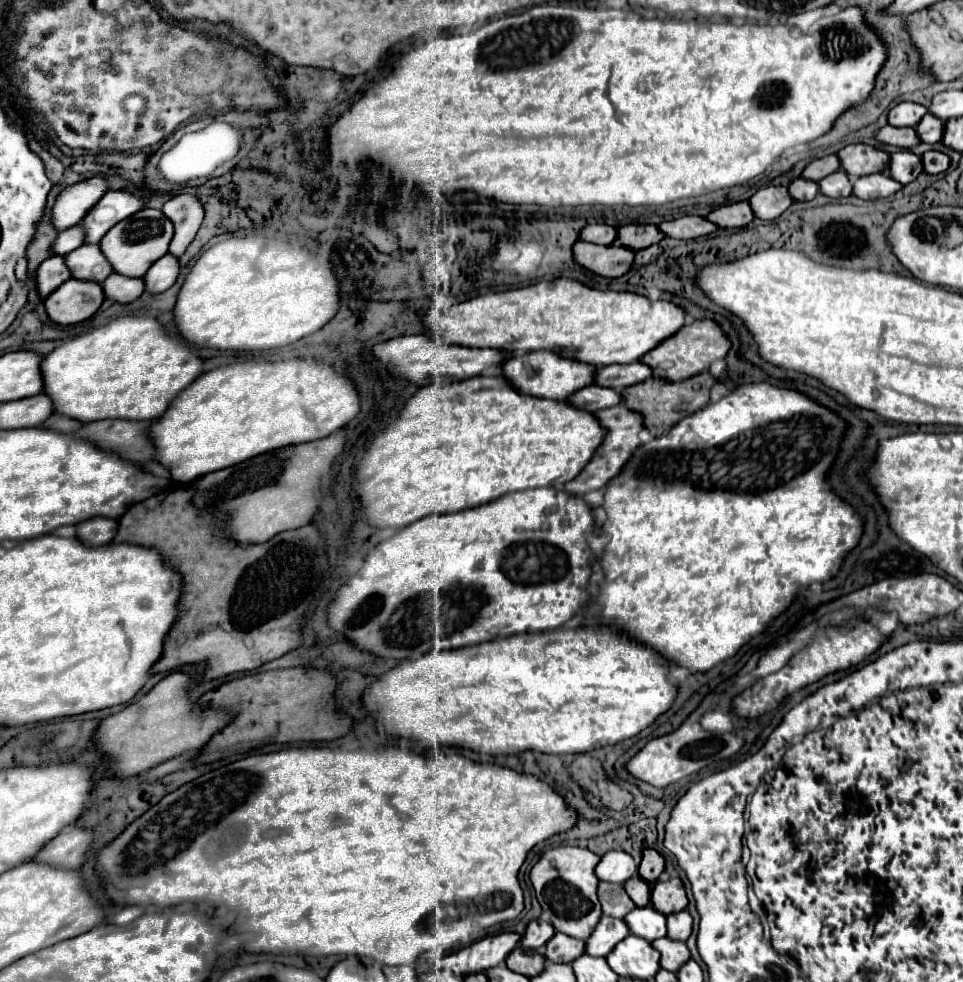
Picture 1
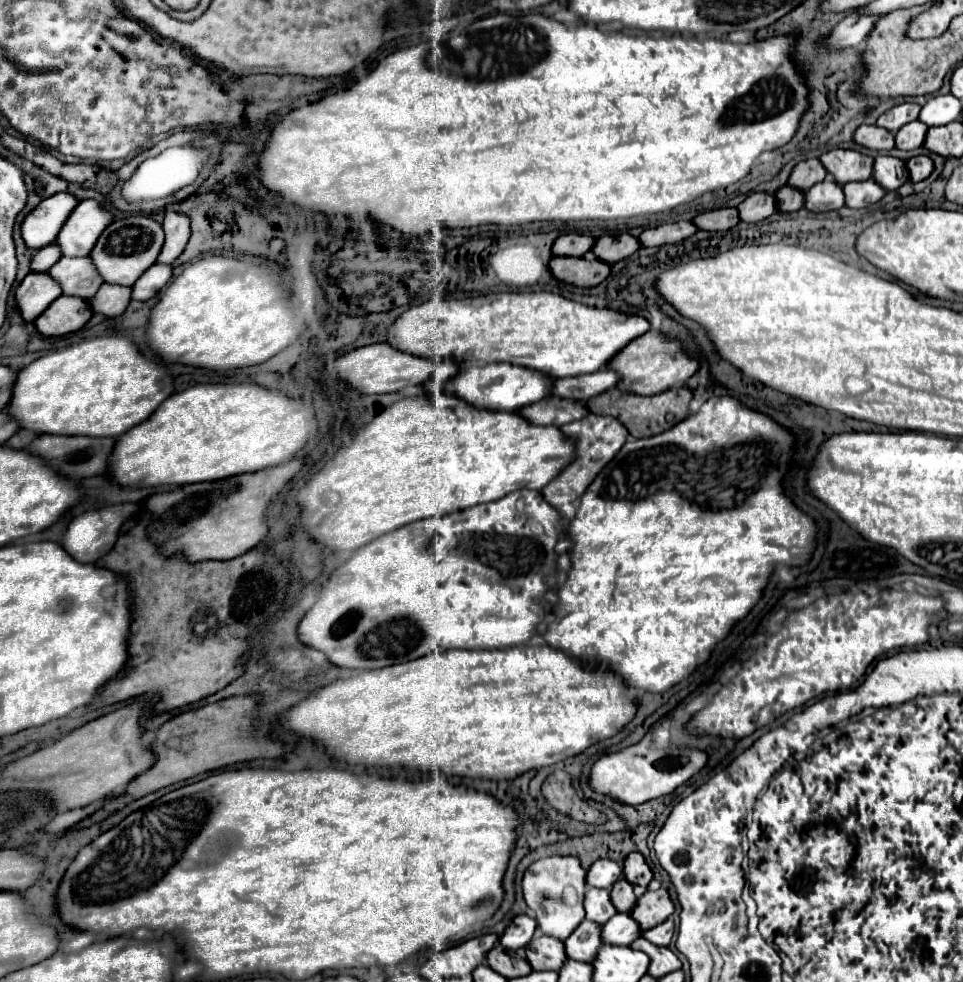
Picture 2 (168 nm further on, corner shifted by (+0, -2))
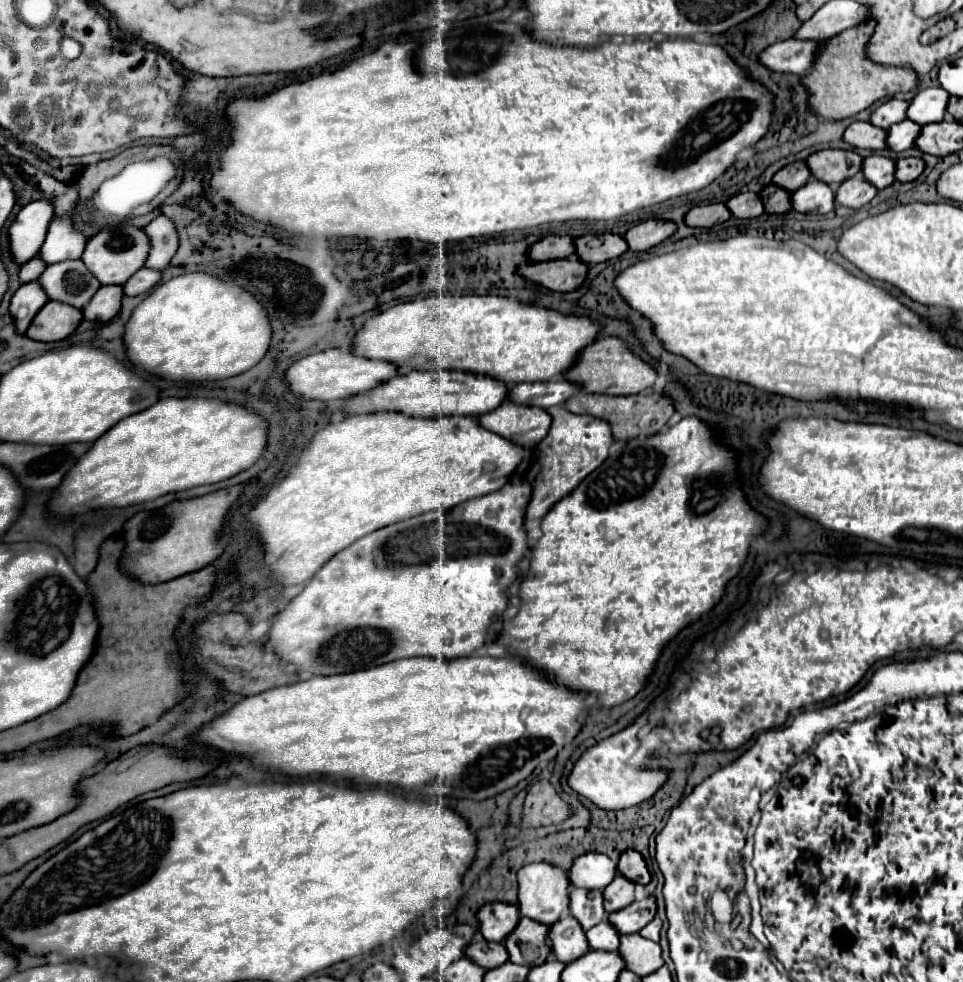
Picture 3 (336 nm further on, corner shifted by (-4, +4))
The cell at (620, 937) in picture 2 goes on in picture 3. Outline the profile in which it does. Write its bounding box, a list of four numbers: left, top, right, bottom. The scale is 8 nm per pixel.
[586,921,620,951]

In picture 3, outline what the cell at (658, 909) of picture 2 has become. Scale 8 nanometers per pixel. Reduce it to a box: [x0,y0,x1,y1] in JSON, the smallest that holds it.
[608,897,656,935]

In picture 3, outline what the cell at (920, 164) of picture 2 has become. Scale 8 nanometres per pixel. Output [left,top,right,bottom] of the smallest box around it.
[894,157,924,183]

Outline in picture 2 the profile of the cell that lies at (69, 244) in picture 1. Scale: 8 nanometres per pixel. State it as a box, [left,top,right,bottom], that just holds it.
[30,243,62,273]

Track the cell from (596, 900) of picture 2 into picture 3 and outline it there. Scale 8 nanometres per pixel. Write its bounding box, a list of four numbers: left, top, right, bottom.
[570,889,606,931]

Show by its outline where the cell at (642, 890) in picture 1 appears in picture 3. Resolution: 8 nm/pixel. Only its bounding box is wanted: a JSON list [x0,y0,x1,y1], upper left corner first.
[602,875,634,913]

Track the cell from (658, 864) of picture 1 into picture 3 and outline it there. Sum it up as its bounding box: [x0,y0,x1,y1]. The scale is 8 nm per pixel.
[618,849,650,885]

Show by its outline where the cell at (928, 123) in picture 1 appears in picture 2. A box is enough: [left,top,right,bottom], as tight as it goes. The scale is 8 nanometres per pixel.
[896,121,928,149]

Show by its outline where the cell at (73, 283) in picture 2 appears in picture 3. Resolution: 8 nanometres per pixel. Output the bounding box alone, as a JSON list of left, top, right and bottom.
[38,259,100,309]

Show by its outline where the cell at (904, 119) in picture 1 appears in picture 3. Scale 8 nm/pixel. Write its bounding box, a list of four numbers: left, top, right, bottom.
[870,99,908,129]

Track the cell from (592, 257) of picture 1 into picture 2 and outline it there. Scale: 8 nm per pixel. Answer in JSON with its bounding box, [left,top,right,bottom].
[550,257,610,287]

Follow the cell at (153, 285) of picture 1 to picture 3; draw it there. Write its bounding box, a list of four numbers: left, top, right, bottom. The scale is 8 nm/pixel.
[122,267,160,295]

